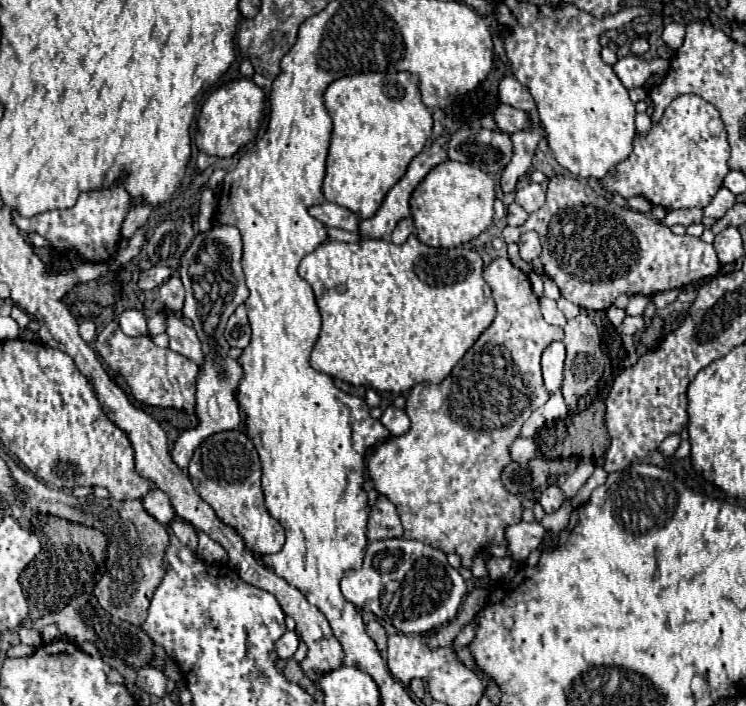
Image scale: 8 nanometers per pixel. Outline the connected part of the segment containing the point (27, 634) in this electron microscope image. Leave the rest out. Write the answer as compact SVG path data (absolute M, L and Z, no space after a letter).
M21 625L21 627L17 629L17 635L19 635L19 639L21 639L23 645L31 645L31 647L39 647L39 645L41 645L39 633L33 631L33 629L29 629L29 627L25 627L25 625Z

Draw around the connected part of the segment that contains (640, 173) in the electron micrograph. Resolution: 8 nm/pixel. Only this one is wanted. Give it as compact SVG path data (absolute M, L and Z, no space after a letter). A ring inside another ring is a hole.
M681 95L667 109L663 119L643 137L633 141L629 159L617 165L615 175L609 173L601 183L623 197L643 195L653 205L669 211L687 207L705 207L721 189L723 177L729 173L729 143L719 111L697 95Z

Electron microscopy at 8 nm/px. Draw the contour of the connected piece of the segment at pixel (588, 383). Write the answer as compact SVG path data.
M579 313L575 319L567 321L565 325L565 339L567 347L567 359L565 359L565 379L563 379L563 397L573 411L577 407L577 401L601 379L603 375L603 351L601 351L601 337L595 327L595 323L587 317L587 313Z

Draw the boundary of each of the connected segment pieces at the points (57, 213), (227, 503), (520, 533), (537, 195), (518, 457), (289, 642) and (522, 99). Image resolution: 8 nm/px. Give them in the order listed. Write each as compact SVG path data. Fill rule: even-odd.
M115 185L113 189L81 193L79 201L71 209L47 211L31 219L25 219L13 211L13 219L23 233L43 235L59 249L59 253L63 253L65 249L75 249L81 253L85 261L109 263L117 251L117 243L121 239L121 223L127 213L129 213L129 195L121 185Z
M223 431L207 437L193 453L189 475L195 491L215 509L223 523L231 525L255 555L277 553L285 543L283 527L269 515L261 491L261 461L245 431Z
M519 521L515 525L505 527L507 555L513 561L523 563L529 557L529 553L539 547L539 543L543 541L543 535L545 535L545 529L537 521L533 521L533 523Z
M529 183L515 193L515 201L521 203L523 208L530 214L541 208L545 203L545 191L539 183Z
M515 439L515 443L509 447L509 455L517 463L527 463L535 457L535 441L533 439Z
M285 631L283 637L275 643L275 653L279 659L291 659L293 653L297 651L297 645L299 645L299 639L293 631Z
M503 77L501 79L499 99L501 99L501 103L511 105L515 109L523 109L523 111L533 111L535 109L535 101L533 101L531 93L515 77Z

